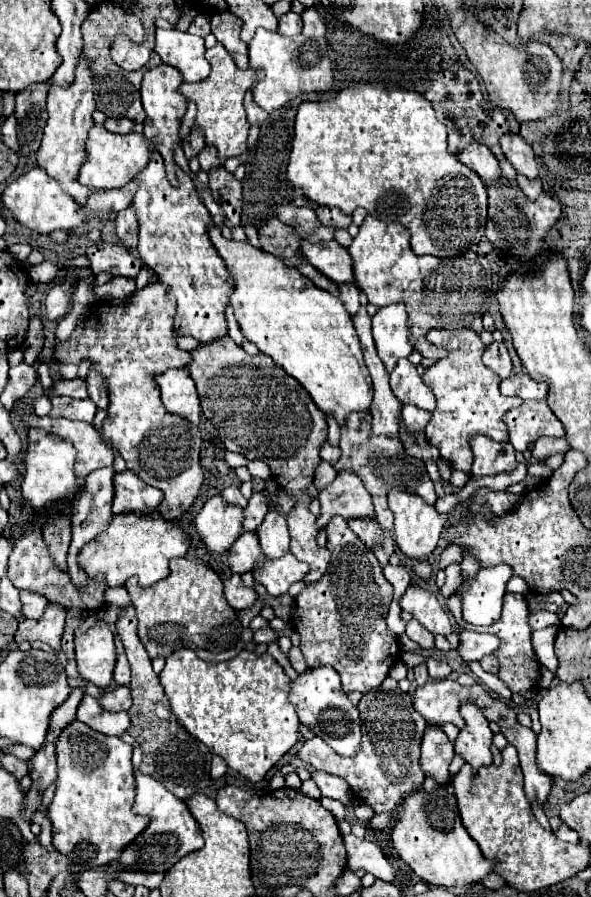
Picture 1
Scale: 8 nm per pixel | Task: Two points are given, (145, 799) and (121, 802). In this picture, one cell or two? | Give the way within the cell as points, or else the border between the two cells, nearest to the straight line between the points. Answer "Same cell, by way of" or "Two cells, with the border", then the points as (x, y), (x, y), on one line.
Two cells, with the border (113, 865), (121, 851), (137, 835), (140, 835), (150, 823), (149, 817), (138, 816), (132, 810), (136, 795), (134, 771), (131, 761), (134, 748)

